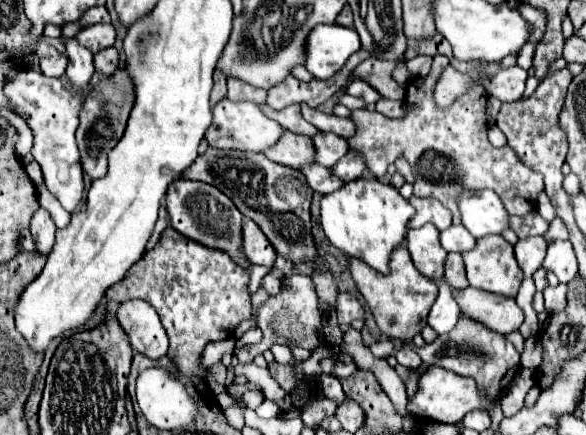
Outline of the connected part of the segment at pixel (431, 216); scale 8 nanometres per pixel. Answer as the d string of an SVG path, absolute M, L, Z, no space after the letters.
M411 196L409 204L417 210L413 220L409 222L409 228L421 228L427 222L435 224L439 230L445 230L445 228L451 226L451 212L449 212L449 208L445 208L435 198L417 198L417 196Z

